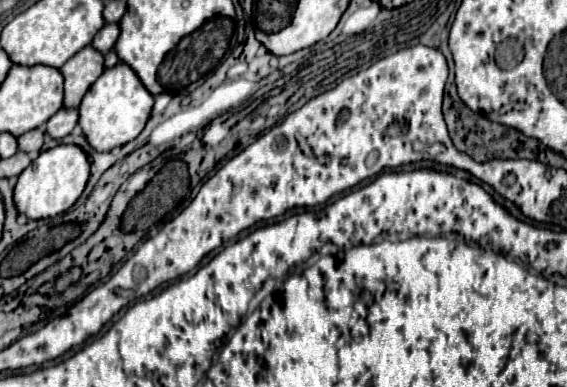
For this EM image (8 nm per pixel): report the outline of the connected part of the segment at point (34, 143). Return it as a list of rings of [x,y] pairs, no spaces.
[[[38,127],[38,129],[32,129],[24,135],[18,137],[18,147],[20,151],[26,151],[26,153],[40,153],[42,145],[44,145],[44,127]]]

